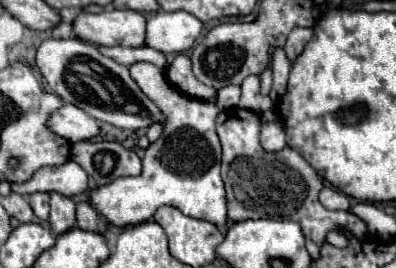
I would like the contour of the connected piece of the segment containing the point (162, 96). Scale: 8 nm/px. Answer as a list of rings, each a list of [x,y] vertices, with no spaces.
[[[136,62],[130,66],[132,78],[144,90],[144,94],[162,110],[164,132],[162,136],[146,148],[142,160],[142,174],[136,178],[118,178],[116,182],[96,188],[90,196],[92,206],[114,226],[132,226],[152,220],[160,206],[174,206],[182,214],[198,220],[208,220],[218,228],[228,224],[226,190],[220,178],[222,148],[216,134],[218,106],[210,100],[198,100],[182,94],[174,88],[164,68],[148,62]]]

